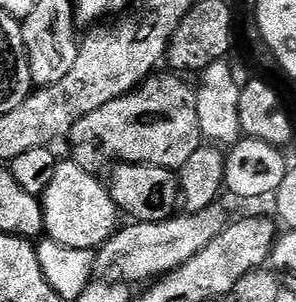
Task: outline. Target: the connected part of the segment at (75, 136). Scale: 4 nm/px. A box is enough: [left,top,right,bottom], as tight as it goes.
[70,72,204,171]

